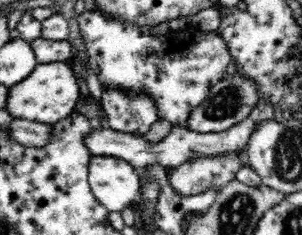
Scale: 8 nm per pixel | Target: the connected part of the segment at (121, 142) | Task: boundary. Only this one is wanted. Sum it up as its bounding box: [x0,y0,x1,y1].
[85,98,274,171]

